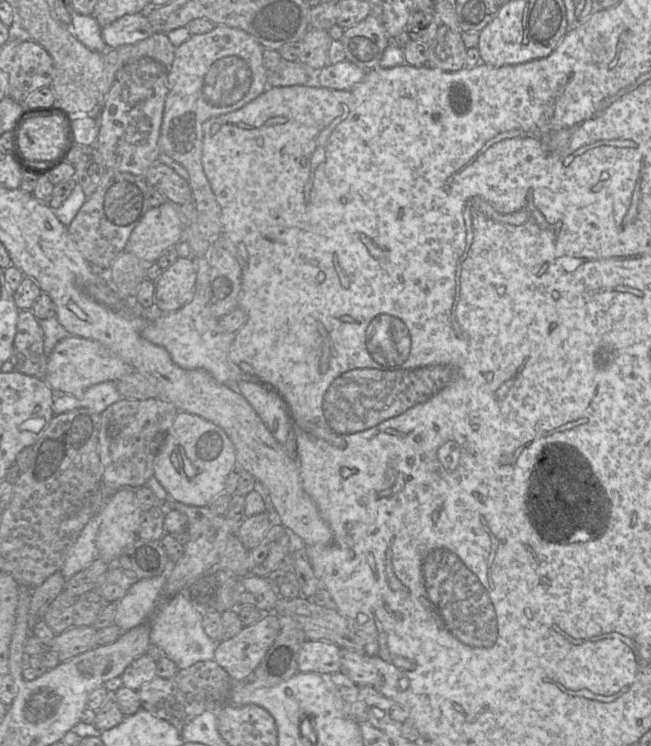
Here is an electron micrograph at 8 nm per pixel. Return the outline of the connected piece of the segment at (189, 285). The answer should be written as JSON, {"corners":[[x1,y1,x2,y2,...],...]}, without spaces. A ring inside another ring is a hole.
{"corners":[[178,257,155,281,155,304,163,313,176,311,193,298,196,264,192,257]]}

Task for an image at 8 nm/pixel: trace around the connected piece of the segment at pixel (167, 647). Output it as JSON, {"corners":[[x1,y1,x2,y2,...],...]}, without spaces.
{"corners":[[168,570,158,576,138,579,124,597,118,601,114,624,125,632,145,621,150,622,150,643,160,647,165,656,174,661,179,669,190,667,199,661,213,660,217,642,202,627,203,611,182,592,163,599]]}

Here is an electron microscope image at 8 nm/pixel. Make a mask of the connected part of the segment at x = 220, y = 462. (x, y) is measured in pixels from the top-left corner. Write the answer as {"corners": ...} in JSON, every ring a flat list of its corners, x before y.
{"corners":[[178,411,154,459,153,476,171,499,191,506,208,506,225,489,225,480,236,463,234,446,223,429,200,416]]}

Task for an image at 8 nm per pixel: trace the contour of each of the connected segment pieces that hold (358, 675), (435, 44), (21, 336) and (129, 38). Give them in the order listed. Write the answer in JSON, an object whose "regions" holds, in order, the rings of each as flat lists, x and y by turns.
{"regions":[[[341,649,340,672,348,676,358,686,373,686,378,690,378,687,381,685,381,673,375,665,373,656,368,656,364,652,357,652,350,649]],[[440,24,437,35,428,45,428,66,444,71,458,71,465,67,467,48,462,33]],[[19,310,10,360,17,372,42,380,45,377,44,333,31,310]],[[146,13,127,14,101,28,108,49,140,42,155,33]]]}

